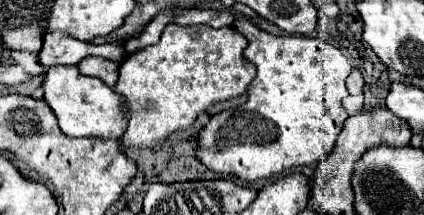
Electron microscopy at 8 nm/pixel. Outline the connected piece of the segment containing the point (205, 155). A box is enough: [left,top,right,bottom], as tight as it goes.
[196,20,352,182]

